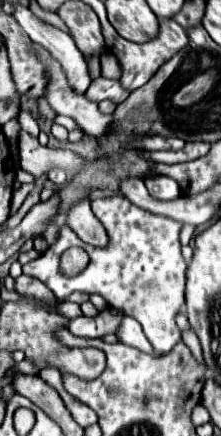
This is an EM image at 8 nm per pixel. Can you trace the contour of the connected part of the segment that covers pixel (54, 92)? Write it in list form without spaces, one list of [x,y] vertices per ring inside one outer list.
[[[34,44],[34,50],[36,50],[38,58],[48,66],[50,86],[48,86],[46,100],[50,102],[54,112],[62,114],[62,116],[70,116],[72,120],[76,120],[78,126],[86,134],[92,134],[96,138],[106,136],[106,133],[110,132],[110,126],[114,124],[114,116],[112,114],[102,114],[98,110],[96,102],[90,102],[84,94],[76,94],[68,86],[62,66],[50,56],[50,52],[46,52],[38,44]]]

